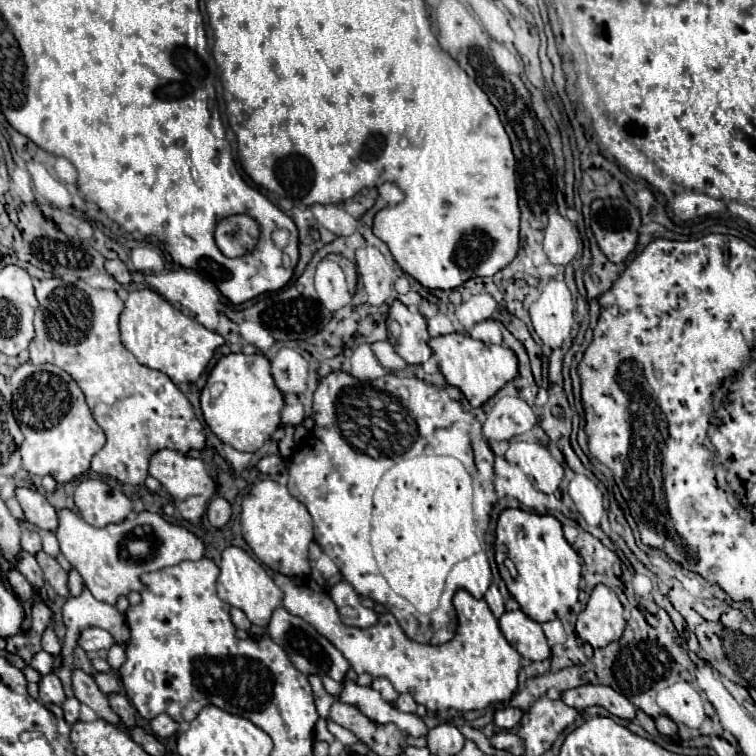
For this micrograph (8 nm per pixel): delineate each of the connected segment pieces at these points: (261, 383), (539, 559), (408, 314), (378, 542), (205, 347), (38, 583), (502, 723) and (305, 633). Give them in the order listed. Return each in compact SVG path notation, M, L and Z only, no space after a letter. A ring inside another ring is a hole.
M256 353L224 355L212 369L202 389L200 401L204 421L222 443L234 447L236 451L258 451L280 425L284 397L276 389L276 385L272 385L272 373L268 365L270 361L264 355Z
M504 509L496 527L496 563L510 595L518 601L520 609L538 623L562 619L578 601L580 559L564 539L560 521L552 515L538 515L522 509ZM506 557L516 565L518 575L514 579L504 567Z
M394 301L388 313L390 319L396 319L402 327L400 337L394 341L396 353L408 363L418 365L430 359L432 349L428 347L428 331L426 331L426 319L420 313L412 313L406 305L400 301Z
M420 455L388 469L374 493L370 541L380 573L418 611L432 611L450 567L482 549L472 513L472 479L454 457Z
M140 289L128 295L126 307L120 315L120 337L124 347L138 359L138 363L146 365L148 369L162 371L176 385L196 383L214 357L214 351L224 343L218 333L208 331L192 317L186 317L182 311L174 309L152 289Z
M20 553L20 563L18 563L18 571L30 581L30 585L34 589L42 589L44 587L44 577L42 577L42 569L36 563L36 559L30 553Z
M506 707L506 709L500 709L500 711L496 711L496 715L494 715L494 725L496 725L498 729L510 731L514 725L518 725L520 717L522 717L522 711L520 711L520 709Z
M284 607L276 609L276 613L272 613L272 621L268 625L268 635L288 653L290 661L294 663L294 667L298 671L302 671L304 675L328 675L334 681L344 681L346 671L350 669L346 657L342 653L338 653L338 649L324 639L310 623L306 623L304 619L290 615Z

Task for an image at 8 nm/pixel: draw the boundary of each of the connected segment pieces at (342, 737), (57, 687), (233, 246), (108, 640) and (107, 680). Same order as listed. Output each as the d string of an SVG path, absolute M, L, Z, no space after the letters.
M328 721L328 731L330 731L340 743L344 743L344 745L352 745L352 743L358 741L358 737L356 737L352 731L336 725L334 721Z
M48 673L42 677L40 681L40 701L42 703L54 703L54 705L62 705L66 699L64 689L60 679L54 673Z
M236 214L218 222L232 222L230 225L216 227L216 245L226 257L242 257L252 251L259 238L259 227L248 215Z
M88 627L80 633L78 637L78 645L86 651L86 653L96 653L100 649L110 649L114 645L112 641L112 635L104 629L98 629L98 627Z
M94 673L92 677L94 677L96 685L100 687L100 691L102 691L104 695L108 695L108 693L118 693L118 691L120 691L120 685L118 685L118 681L116 681L116 677L114 677L112 673Z

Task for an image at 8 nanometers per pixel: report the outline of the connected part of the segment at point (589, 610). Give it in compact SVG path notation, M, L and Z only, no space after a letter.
M596 585L586 609L578 615L576 631L592 647L606 647L624 633L626 619L622 613L624 609L616 593L606 585Z

